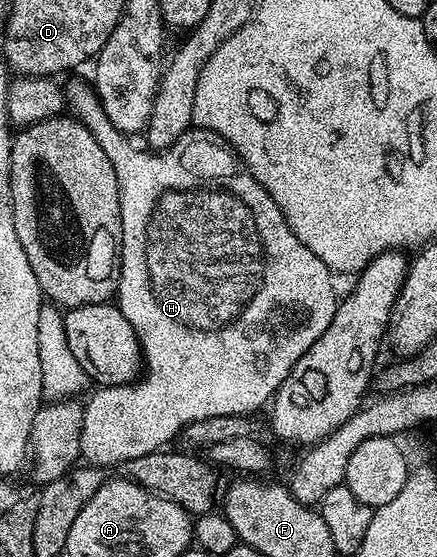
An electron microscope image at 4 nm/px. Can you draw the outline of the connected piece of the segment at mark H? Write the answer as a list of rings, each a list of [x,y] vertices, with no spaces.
[[[85,81],[85,83],[73,83],[70,87],[64,88],[65,98],[67,100],[68,110],[71,112],[72,118],[78,119],[85,128],[91,133],[91,137],[95,137],[95,141],[99,141],[99,149],[103,149],[103,153],[107,153],[107,161],[111,161],[111,169],[115,169],[115,181],[119,181],[119,213],[121,214],[121,237],[119,240],[119,274],[117,276],[117,294],[115,296],[115,306],[123,313],[123,317],[127,317],[127,321],[131,323],[131,329],[135,331],[135,337],[141,346],[141,358],[143,360],[144,371],[143,374],[136,381],[132,383],[124,383],[118,387],[103,387],[98,386],[97,392],[90,397],[89,400],[84,400],[83,403],[83,433],[81,434],[81,459],[86,464],[99,467],[102,469],[116,468],[123,461],[131,461],[135,457],[143,457],[152,451],[160,451],[166,445],[172,444],[177,438],[183,428],[191,422],[203,421],[204,418],[209,417],[227,417],[228,415],[237,416],[252,416],[252,411],[257,411],[261,406],[264,408],[266,404],[272,400],[273,395],[279,389],[279,385],[285,380],[289,370],[292,369],[296,359],[303,357],[303,353],[307,353],[307,349],[311,349],[311,345],[315,345],[315,341],[327,329],[327,325],[331,325],[331,321],[337,312],[337,305],[339,302],[339,294],[333,288],[333,279],[335,280],[334,272],[329,270],[327,265],[323,265],[323,261],[319,261],[319,257],[315,257],[315,253],[311,253],[311,249],[307,249],[307,245],[303,245],[299,241],[299,237],[295,237],[295,233],[291,233],[291,229],[285,223],[283,213],[279,209],[279,205],[275,205],[275,201],[271,201],[271,193],[267,193],[267,189],[263,189],[263,185],[259,185],[259,181],[246,168],[245,164],[237,158],[232,147],[229,146],[226,140],[222,139],[220,134],[216,131],[208,131],[205,127],[194,126],[192,129],[185,131],[183,137],[179,137],[179,141],[175,141],[175,145],[164,149],[144,149],[140,151],[137,147],[132,147],[130,136],[126,135],[124,131],[115,129],[115,125],[111,125],[111,121],[107,121],[107,113],[103,113],[103,105],[99,101],[96,91],[93,90],[92,82]]]

